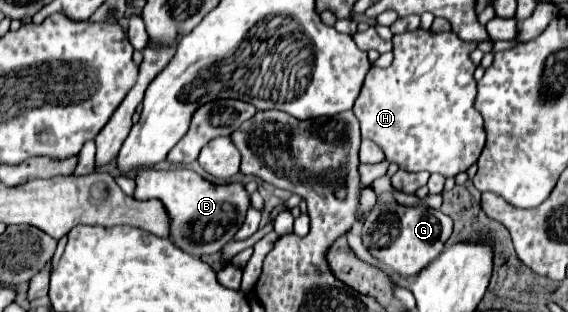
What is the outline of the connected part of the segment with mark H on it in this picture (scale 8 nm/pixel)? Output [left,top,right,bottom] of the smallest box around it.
[352,28,484,178]

